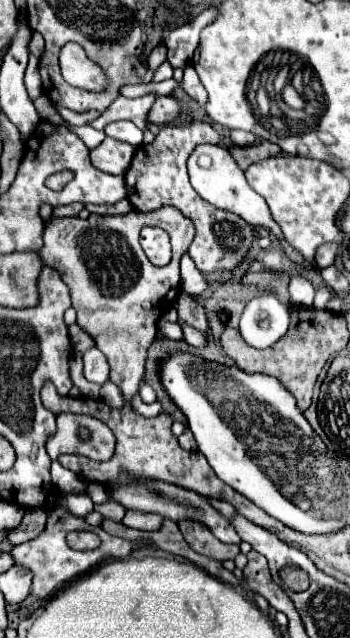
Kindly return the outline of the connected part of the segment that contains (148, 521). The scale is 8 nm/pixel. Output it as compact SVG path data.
M126 511L122 523L126 527L134 527L140 531L152 531L158 529L158 525L162 525L164 517L158 517L156 513L142 513L142 511Z

